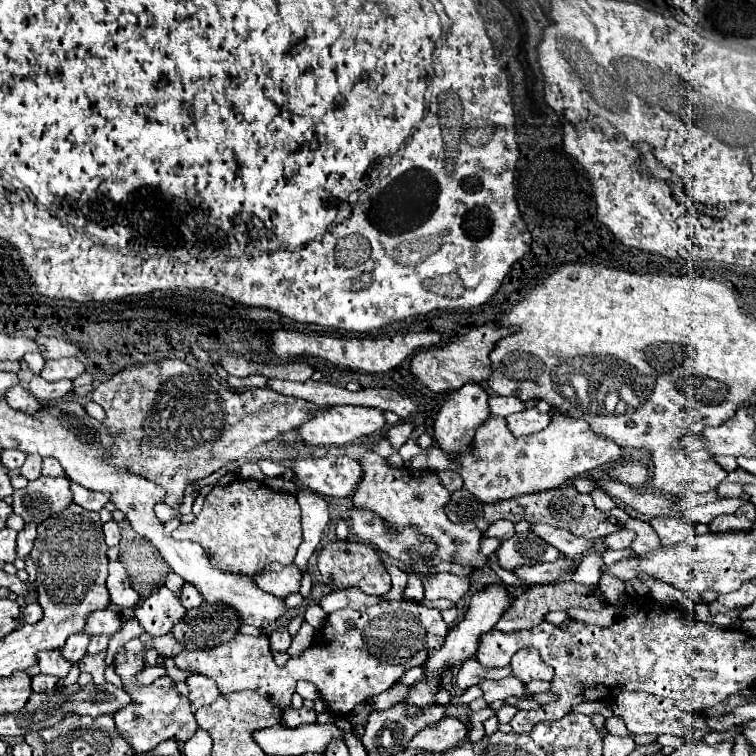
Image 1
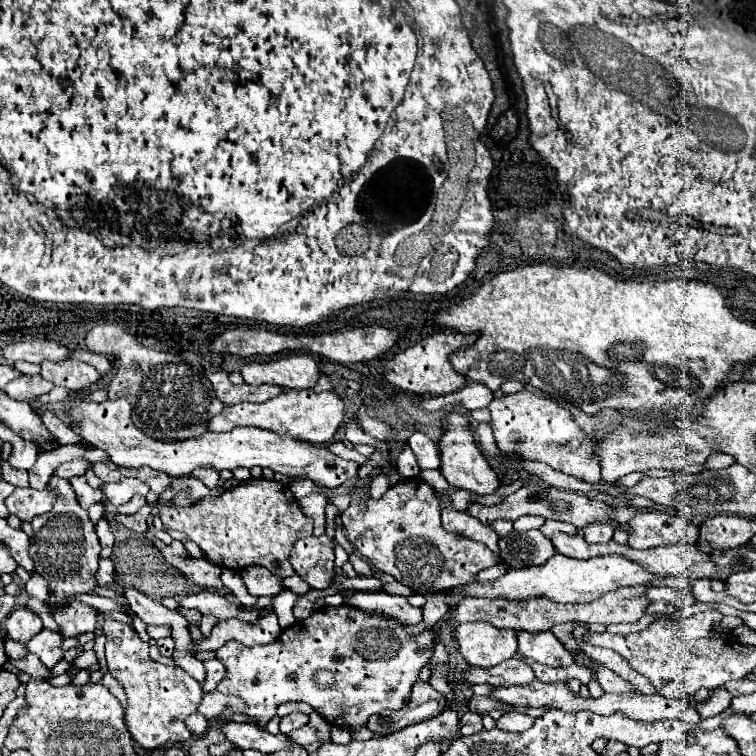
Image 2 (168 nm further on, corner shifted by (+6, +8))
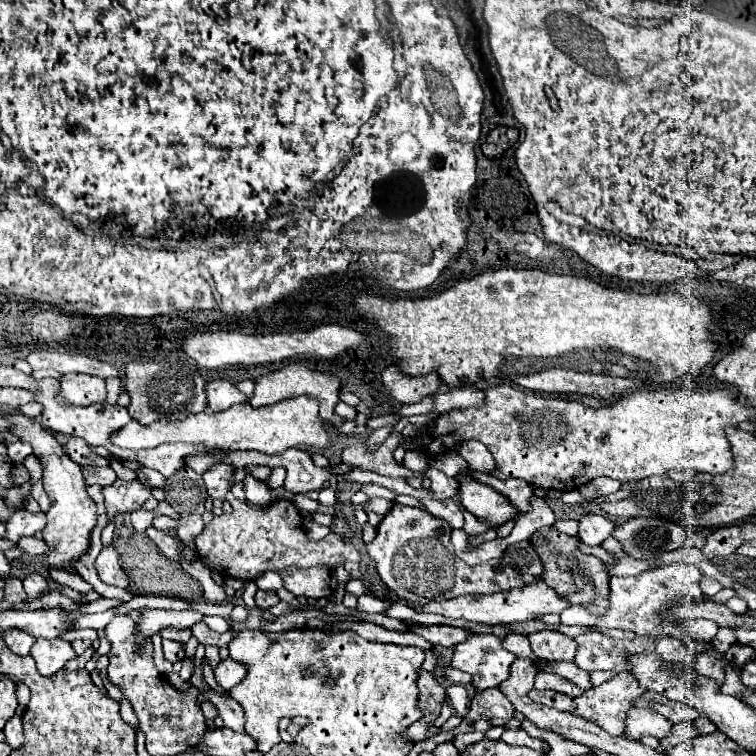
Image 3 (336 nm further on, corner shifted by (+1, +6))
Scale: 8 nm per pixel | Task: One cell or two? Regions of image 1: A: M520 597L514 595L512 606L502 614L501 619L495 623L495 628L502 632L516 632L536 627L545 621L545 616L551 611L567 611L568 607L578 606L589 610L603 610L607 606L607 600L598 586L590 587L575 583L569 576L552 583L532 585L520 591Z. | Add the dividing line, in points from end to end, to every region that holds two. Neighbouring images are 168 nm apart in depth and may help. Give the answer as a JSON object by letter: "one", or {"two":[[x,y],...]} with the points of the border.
{"A":"one"}

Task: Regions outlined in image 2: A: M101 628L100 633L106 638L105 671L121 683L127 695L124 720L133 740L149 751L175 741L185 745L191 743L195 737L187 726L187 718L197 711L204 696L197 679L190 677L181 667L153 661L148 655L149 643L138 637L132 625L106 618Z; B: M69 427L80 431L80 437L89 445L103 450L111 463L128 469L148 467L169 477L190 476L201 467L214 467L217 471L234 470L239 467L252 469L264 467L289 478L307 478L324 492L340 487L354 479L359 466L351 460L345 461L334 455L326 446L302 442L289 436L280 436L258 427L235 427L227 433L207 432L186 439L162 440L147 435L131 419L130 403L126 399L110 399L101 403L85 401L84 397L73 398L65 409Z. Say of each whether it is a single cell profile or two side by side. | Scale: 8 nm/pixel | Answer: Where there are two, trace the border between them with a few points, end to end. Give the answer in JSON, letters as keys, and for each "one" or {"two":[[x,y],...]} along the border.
{"A":"one","B":"one"}

